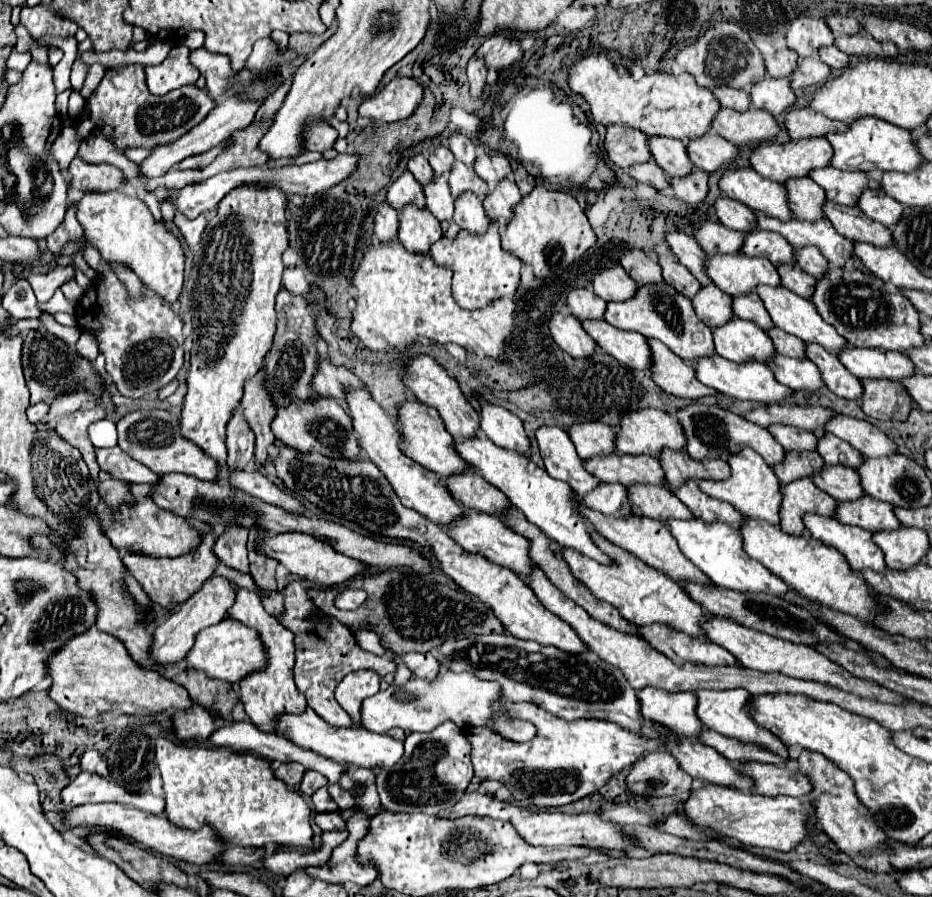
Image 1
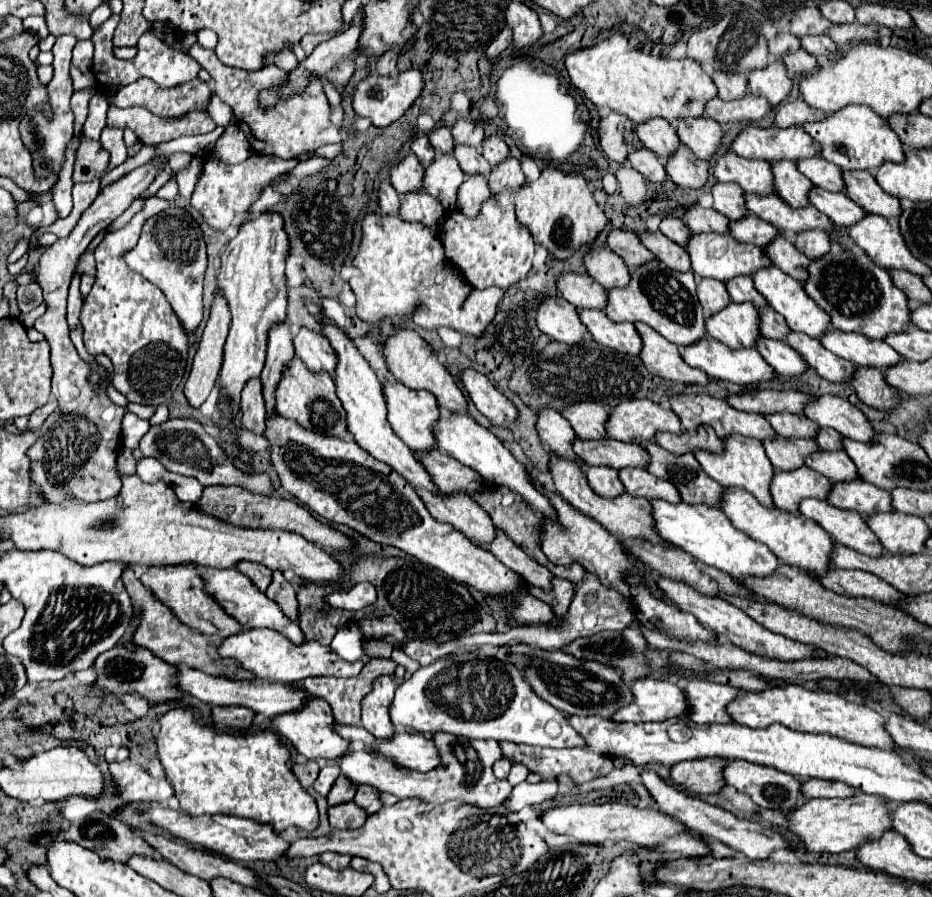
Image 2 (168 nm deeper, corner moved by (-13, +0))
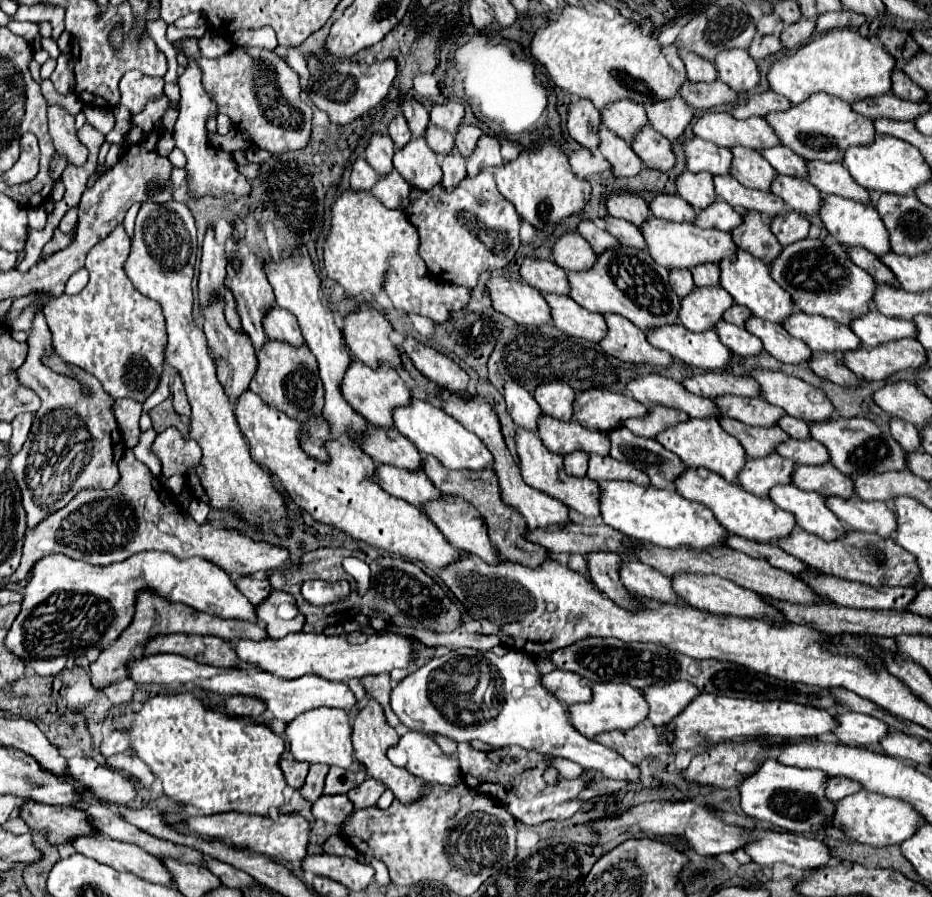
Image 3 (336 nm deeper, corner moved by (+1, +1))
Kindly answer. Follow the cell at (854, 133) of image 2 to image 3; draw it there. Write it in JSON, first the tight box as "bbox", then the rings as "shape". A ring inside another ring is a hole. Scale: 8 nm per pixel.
{"bbox":[765,93,875,161],"shape":[[[813,93],[801,105],[793,105],[787,111],[767,113],[765,119],[777,133],[781,145],[787,145],[803,159],[843,161],[847,147],[871,143],[875,137],[873,121],[855,113],[847,101],[841,101],[839,97],[827,93]]]}

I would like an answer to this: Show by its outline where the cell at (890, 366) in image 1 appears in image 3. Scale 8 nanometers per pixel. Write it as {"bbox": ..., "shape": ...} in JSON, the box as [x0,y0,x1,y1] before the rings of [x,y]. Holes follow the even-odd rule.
{"bbox":[781,311,861,353],"shape":[[[797,311],[791,313],[781,325],[789,335],[801,339],[813,353],[843,353],[861,345],[859,337],[847,325],[827,317],[813,317],[809,313]]]}

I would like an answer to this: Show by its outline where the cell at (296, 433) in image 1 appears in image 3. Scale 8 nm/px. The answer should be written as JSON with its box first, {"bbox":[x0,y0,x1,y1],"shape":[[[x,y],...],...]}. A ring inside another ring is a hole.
{"bbox":[249,339,323,421],"shape":[[[269,339],[259,351],[257,351],[257,371],[251,379],[249,389],[257,393],[267,405],[283,411],[285,415],[297,419],[297,421],[307,421],[311,415],[319,415],[323,409],[323,383],[319,379],[317,371],[317,359],[309,351],[307,345],[295,347],[285,341],[273,341]]]}

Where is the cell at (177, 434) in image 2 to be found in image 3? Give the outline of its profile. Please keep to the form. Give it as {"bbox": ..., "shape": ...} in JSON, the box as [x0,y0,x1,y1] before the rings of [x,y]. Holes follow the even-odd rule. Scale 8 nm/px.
{"bbox":[153,427,201,479],"shape":[[[173,427],[157,435],[153,443],[153,451],[159,455],[163,463],[165,479],[173,475],[187,475],[201,461],[199,445],[191,439],[183,439],[181,433]]]}

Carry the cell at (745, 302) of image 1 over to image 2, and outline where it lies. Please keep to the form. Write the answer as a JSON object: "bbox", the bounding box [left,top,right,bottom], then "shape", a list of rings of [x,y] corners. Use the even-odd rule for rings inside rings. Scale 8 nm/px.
{"bbox":[727,276,767,308],"shape":[[[739,276],[739,278],[733,278],[729,280],[727,284],[727,290],[731,294],[731,300],[733,302],[751,302],[755,308],[759,306],[767,306],[767,300],[763,298],[763,294],[759,294],[751,282],[749,276]]]}

